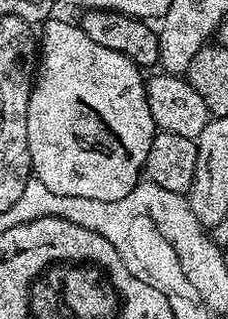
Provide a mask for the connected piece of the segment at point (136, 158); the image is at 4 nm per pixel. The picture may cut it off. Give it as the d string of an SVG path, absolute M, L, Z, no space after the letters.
M51 17L40 27L40 58L28 101L28 149L33 178L64 197L92 197L92 201L120 201L132 193L144 175L148 149L156 128L148 110L146 79L124 53L96 45L77 22Z

